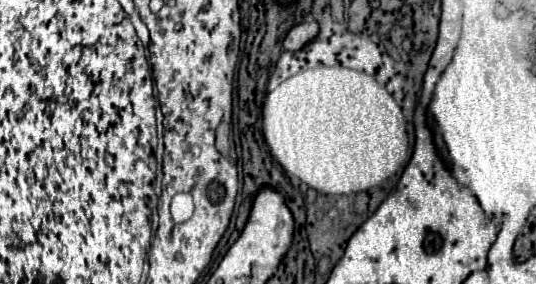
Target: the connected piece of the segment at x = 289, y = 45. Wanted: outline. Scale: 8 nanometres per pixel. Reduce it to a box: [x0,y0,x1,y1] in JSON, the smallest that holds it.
[283,17,319,51]

